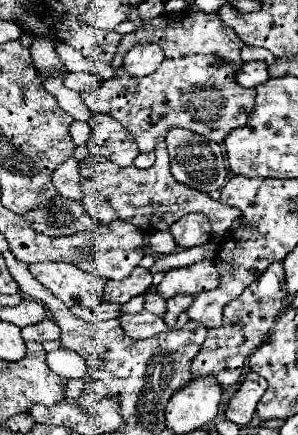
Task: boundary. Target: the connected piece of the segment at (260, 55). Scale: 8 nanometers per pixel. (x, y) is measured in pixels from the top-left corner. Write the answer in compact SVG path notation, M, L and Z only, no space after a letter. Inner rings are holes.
M243 46L243 50L241 50L241 60L243 60L243 62L261 60L261 62L265 62L265 64L273 64L273 62L275 62L275 56L271 56L271 52L267 52L265 48Z

